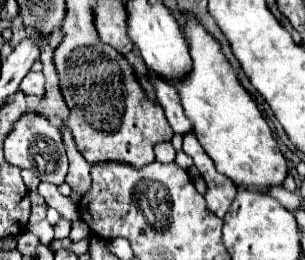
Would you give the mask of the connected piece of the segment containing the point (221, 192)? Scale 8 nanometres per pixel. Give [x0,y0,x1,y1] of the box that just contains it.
[184,133,236,217]

